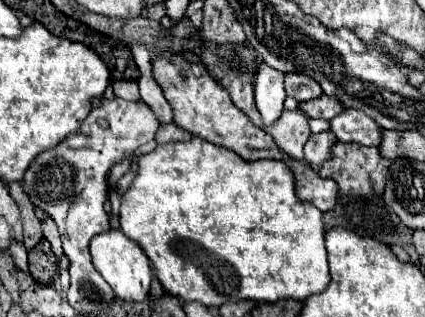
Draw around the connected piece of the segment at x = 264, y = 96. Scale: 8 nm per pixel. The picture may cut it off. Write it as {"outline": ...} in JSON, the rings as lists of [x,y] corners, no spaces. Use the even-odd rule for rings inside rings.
{"outline":[[[257,62],[257,72],[253,80],[255,90],[255,104],[261,112],[261,118],[265,124],[271,124],[277,120],[277,116],[283,112],[283,74],[279,70],[273,70],[265,62]]]}

